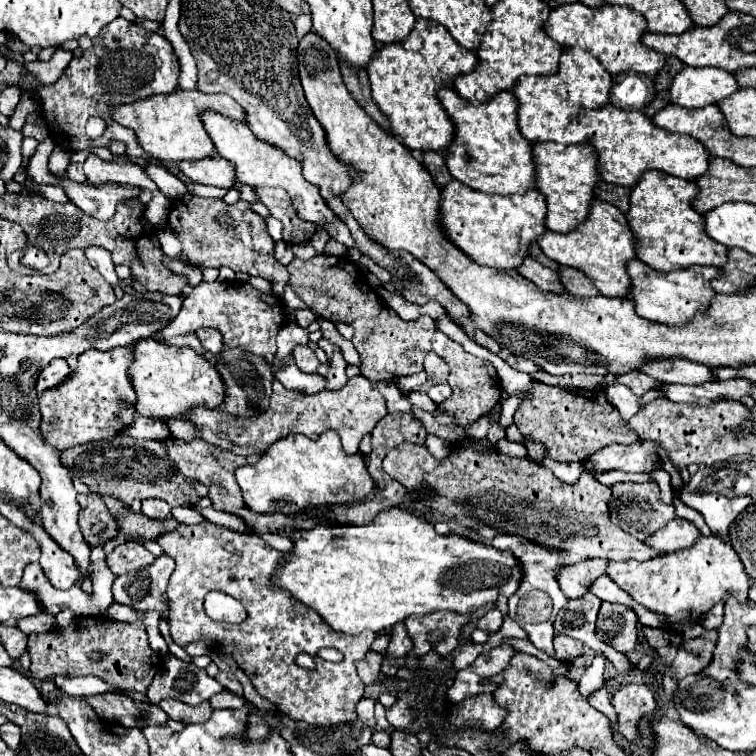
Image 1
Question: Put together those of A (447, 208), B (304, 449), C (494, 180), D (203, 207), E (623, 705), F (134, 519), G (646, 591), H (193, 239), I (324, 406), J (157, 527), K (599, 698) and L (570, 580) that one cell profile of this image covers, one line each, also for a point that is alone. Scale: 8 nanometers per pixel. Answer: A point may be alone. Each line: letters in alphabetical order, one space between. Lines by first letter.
A
B
C
D H
E
F J
G
I
K
L

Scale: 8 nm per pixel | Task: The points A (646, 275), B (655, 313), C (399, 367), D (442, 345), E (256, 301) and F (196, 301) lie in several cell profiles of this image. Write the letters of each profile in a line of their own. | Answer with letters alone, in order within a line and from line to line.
A B
C
D
E F

